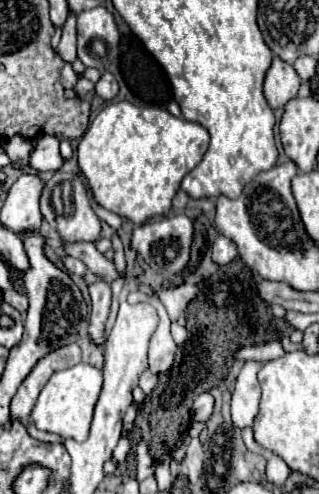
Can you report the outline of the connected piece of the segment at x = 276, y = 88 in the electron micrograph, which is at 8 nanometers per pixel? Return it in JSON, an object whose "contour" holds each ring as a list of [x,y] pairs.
{"contour":[[[273,57],[273,65],[267,71],[265,85],[263,85],[263,93],[265,93],[269,107],[283,109],[291,99],[297,97],[299,85],[301,81],[295,69],[289,63],[279,61],[279,57]]]}

